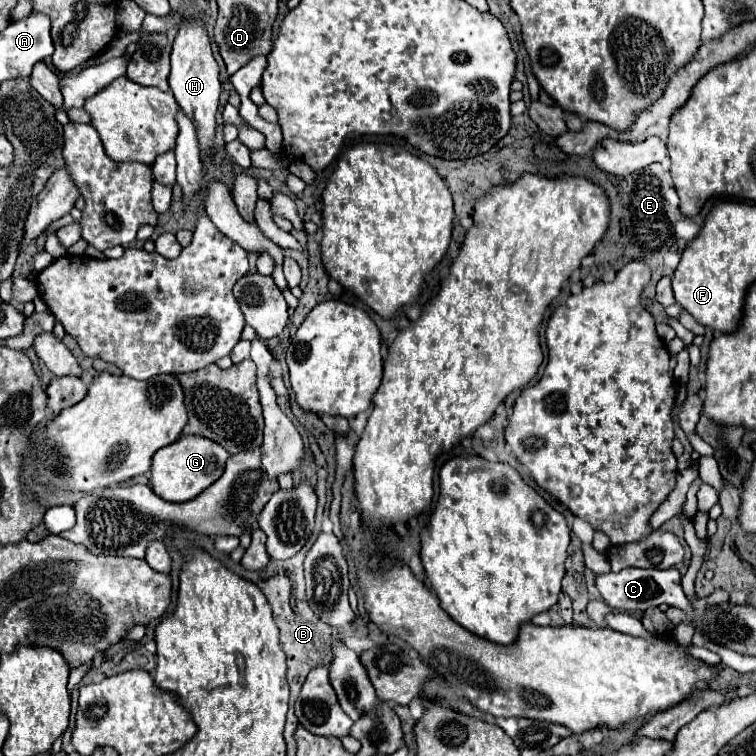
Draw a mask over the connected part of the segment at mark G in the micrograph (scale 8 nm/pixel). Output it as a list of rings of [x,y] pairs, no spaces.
[[[182,435],[172,445],[166,445],[154,453],[150,469],[152,471],[150,487],[164,501],[178,501],[178,503],[190,501],[204,489],[208,489],[216,479],[220,479],[220,475],[224,473],[226,459],[228,453],[218,443],[196,435]]]

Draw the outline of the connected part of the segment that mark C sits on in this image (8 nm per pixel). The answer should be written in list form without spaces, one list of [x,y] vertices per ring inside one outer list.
[[[676,567],[672,569],[622,569],[618,573],[606,573],[606,575],[598,575],[596,577],[596,585],[598,591],[602,593],[604,601],[618,611],[646,611],[650,607],[658,607],[662,603],[670,605],[670,607],[678,607],[682,611],[692,613],[694,605],[686,599],[682,587],[680,587],[680,573]]]

